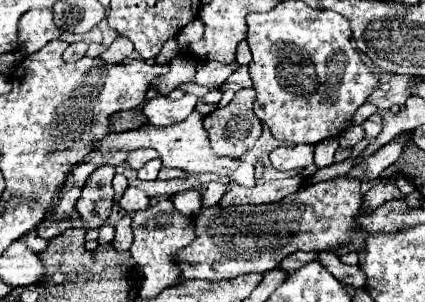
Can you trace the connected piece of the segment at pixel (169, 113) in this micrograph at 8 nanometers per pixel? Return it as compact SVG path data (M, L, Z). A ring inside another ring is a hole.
M187 93L185 97L181 97L177 101L169 99L165 95L157 95L145 103L143 113L147 115L151 125L167 127L167 125L175 125L175 123L185 121L189 117L189 113L193 113L195 103L197 103L197 97L191 93Z

